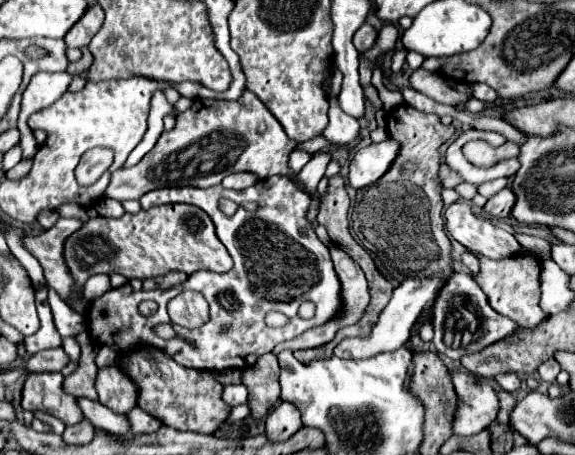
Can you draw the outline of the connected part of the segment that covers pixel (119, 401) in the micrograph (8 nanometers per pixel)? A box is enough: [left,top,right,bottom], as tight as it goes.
[95,367,135,413]

